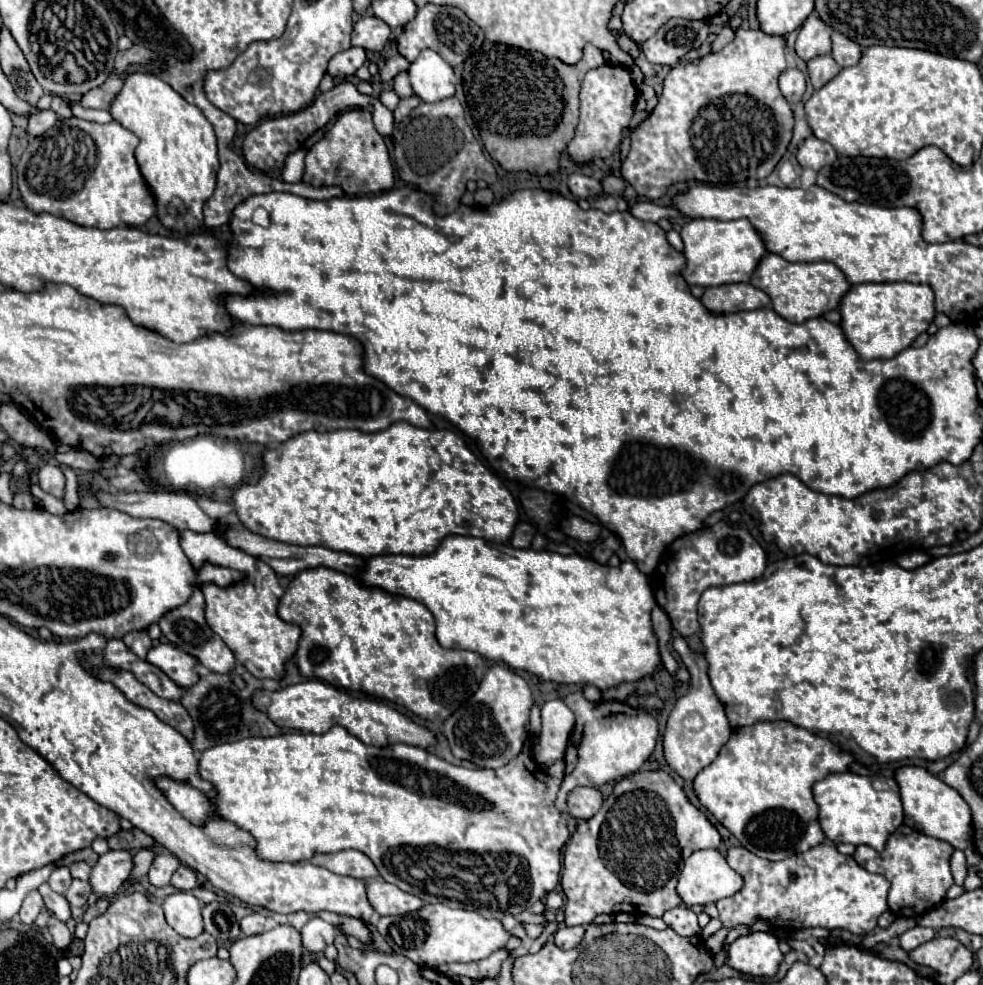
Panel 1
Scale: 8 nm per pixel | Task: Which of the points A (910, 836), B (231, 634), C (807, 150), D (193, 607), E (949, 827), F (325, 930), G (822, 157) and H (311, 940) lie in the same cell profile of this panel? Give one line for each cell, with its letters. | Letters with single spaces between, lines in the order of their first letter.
A
B
C G
D
E
F H

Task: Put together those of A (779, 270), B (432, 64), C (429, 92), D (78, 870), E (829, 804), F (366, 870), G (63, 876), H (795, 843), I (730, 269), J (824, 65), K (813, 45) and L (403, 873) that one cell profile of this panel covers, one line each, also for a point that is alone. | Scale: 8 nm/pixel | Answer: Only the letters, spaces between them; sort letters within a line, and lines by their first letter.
A
B C
D
E
F
G
H
I
J
K
L

